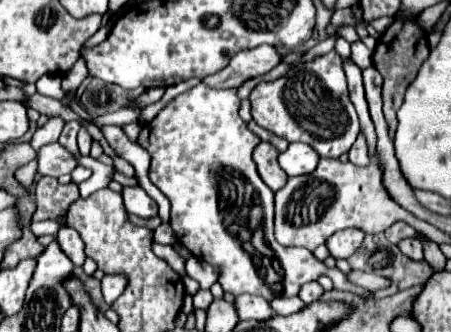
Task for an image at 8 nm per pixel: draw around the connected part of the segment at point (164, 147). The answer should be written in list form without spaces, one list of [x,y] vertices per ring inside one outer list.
[[[202,82],[176,96],[152,122],[142,126],[136,142],[150,154],[148,176],[152,184],[170,200],[170,226],[176,232],[178,244],[188,248],[196,258],[222,268],[218,282],[226,294],[258,294],[266,300],[296,296],[304,282],[318,280],[332,270],[316,260],[310,250],[286,248],[276,242],[272,230],[274,192],[262,182],[252,160],[252,150],[260,144],[260,138],[248,130],[246,122],[238,116],[238,110],[238,88],[216,90]]]

